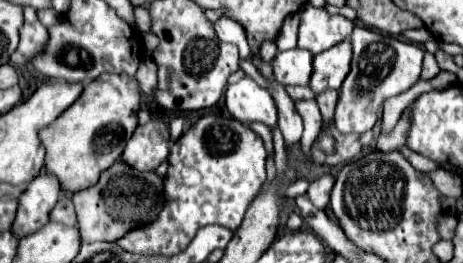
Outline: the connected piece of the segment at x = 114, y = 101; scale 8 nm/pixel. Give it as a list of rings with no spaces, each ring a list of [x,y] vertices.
[[[108,74],[88,82],[84,96],[66,108],[50,126],[40,130],[40,140],[46,148],[46,170],[60,176],[64,190],[76,192],[80,188],[96,184],[100,172],[110,168],[124,152],[126,142],[132,138],[138,118],[134,114],[140,108],[140,88],[134,76]]]

